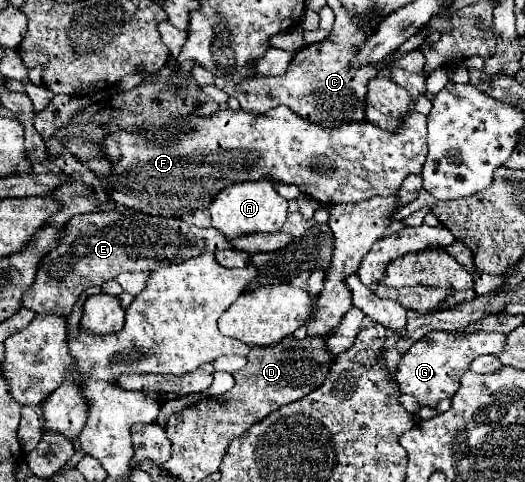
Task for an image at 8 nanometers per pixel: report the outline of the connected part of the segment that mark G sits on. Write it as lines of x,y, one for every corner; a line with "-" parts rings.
434,330
430,332
428,336
420,338
408,352
404,352
404,358
400,360
400,368
396,372
396,382
400,386
400,392
404,394
412,394
416,396
416,400
422,404
422,406
436,406
440,400
444,398
452,398
460,386
460,378
462,374
468,370
468,364
476,358
476,356
482,356
482,354
494,354
500,350
500,346
504,346
504,334
498,334
498,332
470,332
468,336
466,334
460,334
460,332
446,332
446,330

